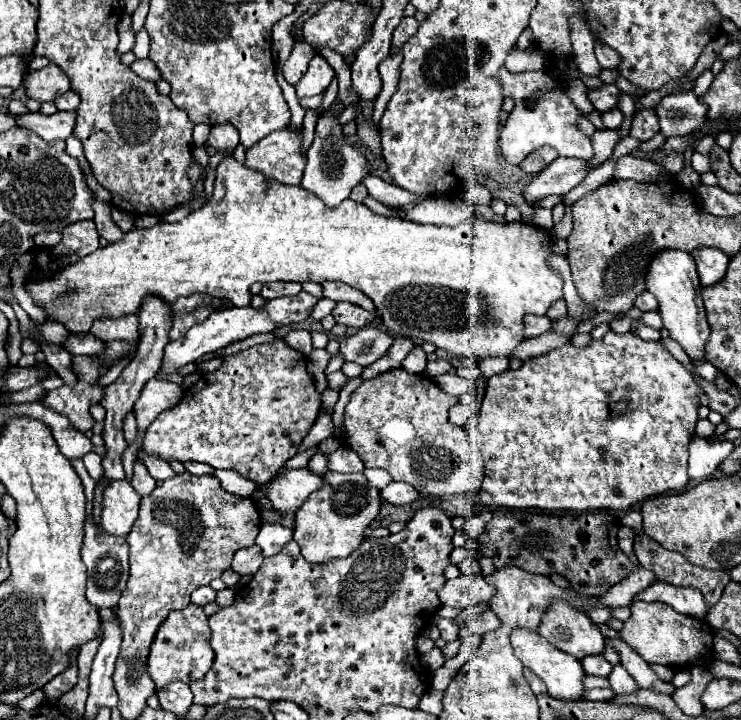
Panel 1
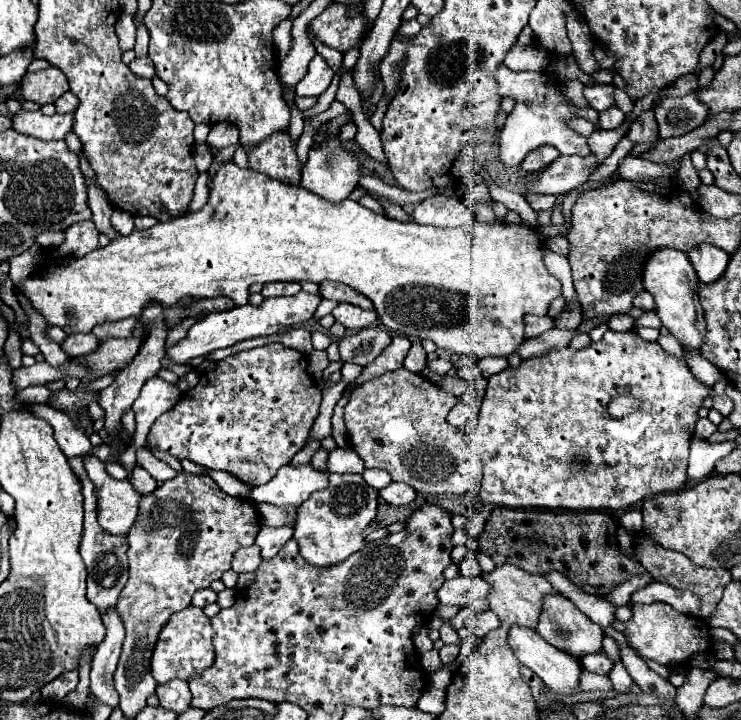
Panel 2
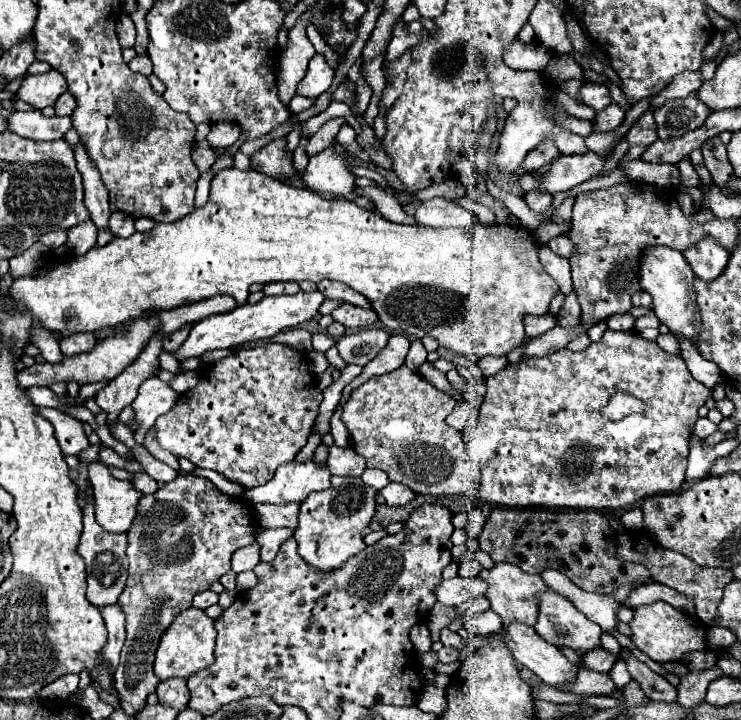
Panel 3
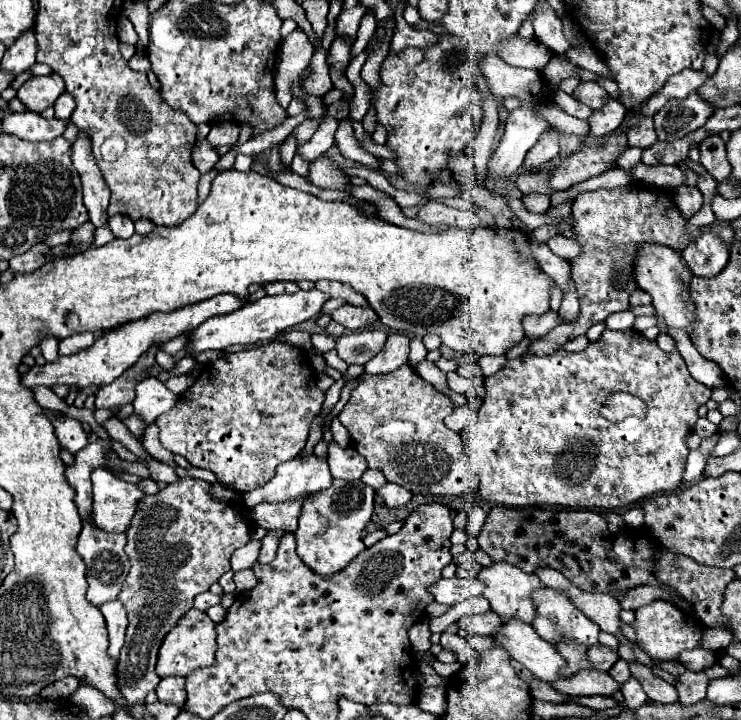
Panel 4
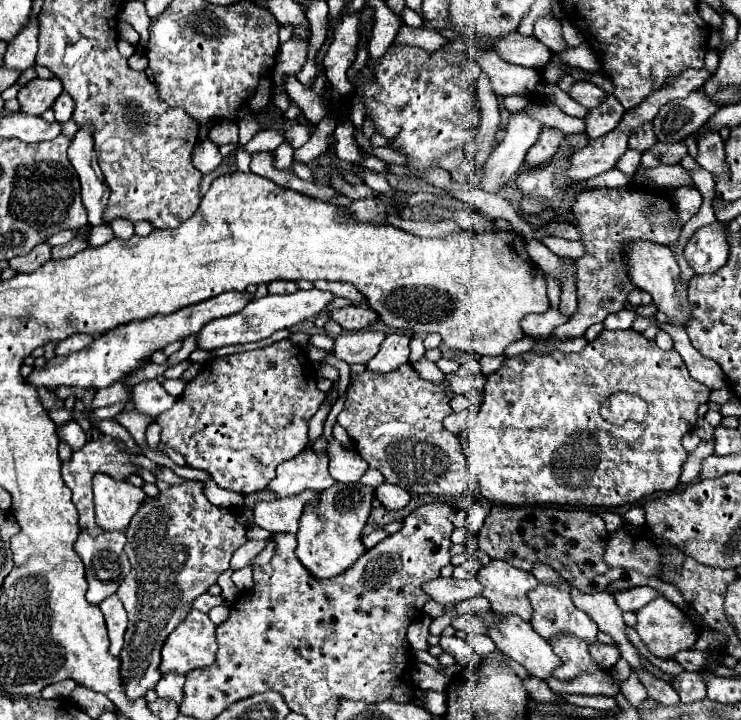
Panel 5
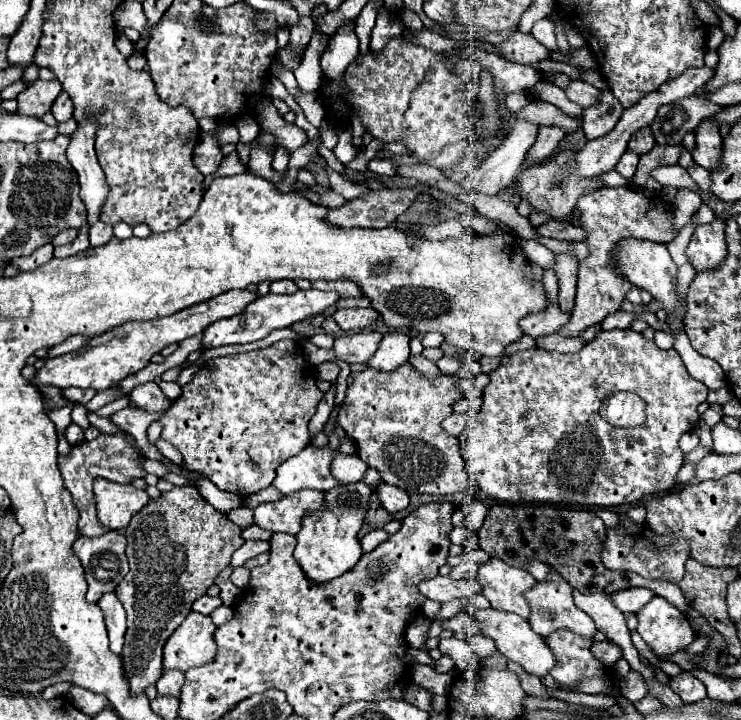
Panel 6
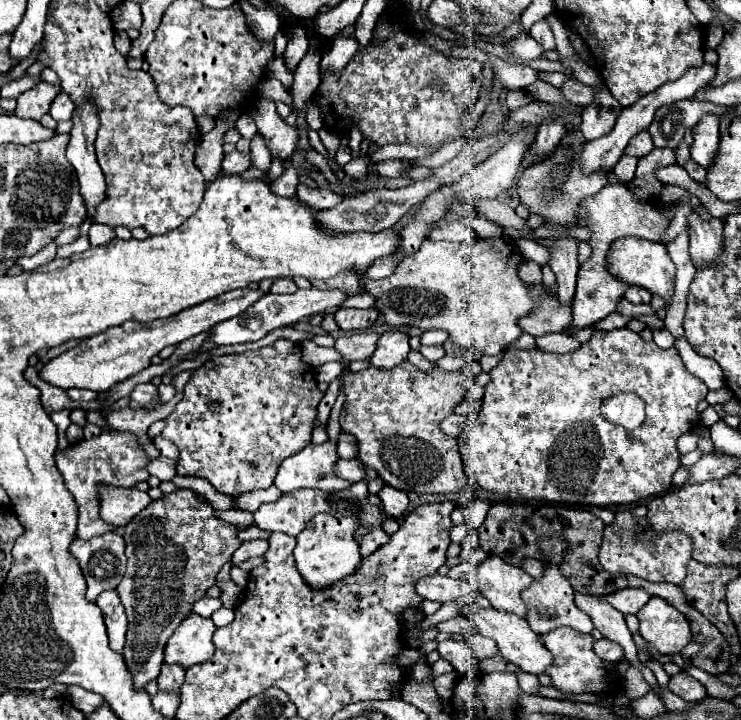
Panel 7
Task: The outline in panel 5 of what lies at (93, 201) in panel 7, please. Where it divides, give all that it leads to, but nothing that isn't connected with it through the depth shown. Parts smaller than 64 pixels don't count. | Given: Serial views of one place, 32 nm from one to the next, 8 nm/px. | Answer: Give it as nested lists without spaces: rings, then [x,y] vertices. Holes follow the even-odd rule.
[[[80,128],[68,148],[68,158],[80,176],[82,202],[88,210],[88,222],[92,226],[104,224],[104,208],[108,204],[108,184],[102,176],[94,154],[94,140],[90,128]]]

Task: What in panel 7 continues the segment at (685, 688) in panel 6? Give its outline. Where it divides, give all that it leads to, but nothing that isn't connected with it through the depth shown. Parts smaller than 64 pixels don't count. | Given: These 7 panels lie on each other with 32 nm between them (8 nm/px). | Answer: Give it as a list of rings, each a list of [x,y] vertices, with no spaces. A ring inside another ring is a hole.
[[[686,672],[672,676],[668,688],[672,688],[672,692],[678,694],[680,698],[684,698],[686,702],[698,702],[698,700],[706,698],[706,688],[698,680],[690,678]]]

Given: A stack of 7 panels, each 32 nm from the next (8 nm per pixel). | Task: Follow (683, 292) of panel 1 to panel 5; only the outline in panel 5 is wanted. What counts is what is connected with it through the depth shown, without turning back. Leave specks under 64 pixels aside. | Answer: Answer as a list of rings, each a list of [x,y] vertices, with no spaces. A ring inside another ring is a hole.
[[[634,242],[630,248],[632,250],[628,250],[628,272],[632,276],[632,282],[654,298],[658,312],[666,314],[668,324],[686,328],[690,320],[690,306],[686,296],[678,296],[684,288],[684,282],[682,282],[682,276],[680,276],[682,270],[674,258],[674,252],[668,246],[660,246],[652,242]]]

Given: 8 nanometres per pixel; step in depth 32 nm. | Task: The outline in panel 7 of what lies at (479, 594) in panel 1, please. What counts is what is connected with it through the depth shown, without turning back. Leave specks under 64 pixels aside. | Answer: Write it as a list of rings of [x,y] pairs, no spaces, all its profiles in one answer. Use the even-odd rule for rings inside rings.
[[[440,574],[426,576],[416,584],[416,592],[422,598],[434,600],[440,604],[448,602],[448,600],[470,596],[474,590],[478,590],[478,588],[466,580],[452,580],[450,576],[440,576]]]

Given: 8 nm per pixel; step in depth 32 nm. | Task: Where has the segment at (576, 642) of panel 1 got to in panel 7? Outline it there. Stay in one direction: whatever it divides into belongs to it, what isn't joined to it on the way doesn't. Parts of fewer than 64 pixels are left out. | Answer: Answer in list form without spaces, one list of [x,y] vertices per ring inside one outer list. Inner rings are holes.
[[[542,538],[540,548],[542,548],[544,558],[546,558],[546,572],[544,572],[544,576],[540,580],[534,580],[532,586],[522,592],[522,598],[524,598],[526,606],[528,606],[526,622],[530,624],[530,628],[536,634],[546,634],[546,632],[556,630],[560,626],[568,626],[568,628],[572,628],[572,630],[576,630],[580,634],[592,634],[594,624],[592,624],[590,616],[584,614],[580,608],[576,608],[574,590],[558,570],[558,564],[560,564],[560,560],[562,560],[562,556],[566,552],[562,540],[560,538]]]

